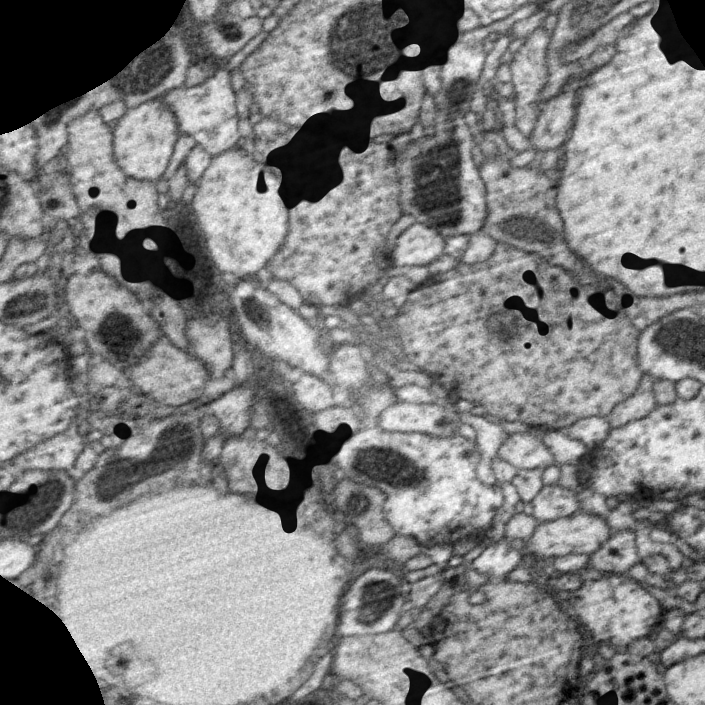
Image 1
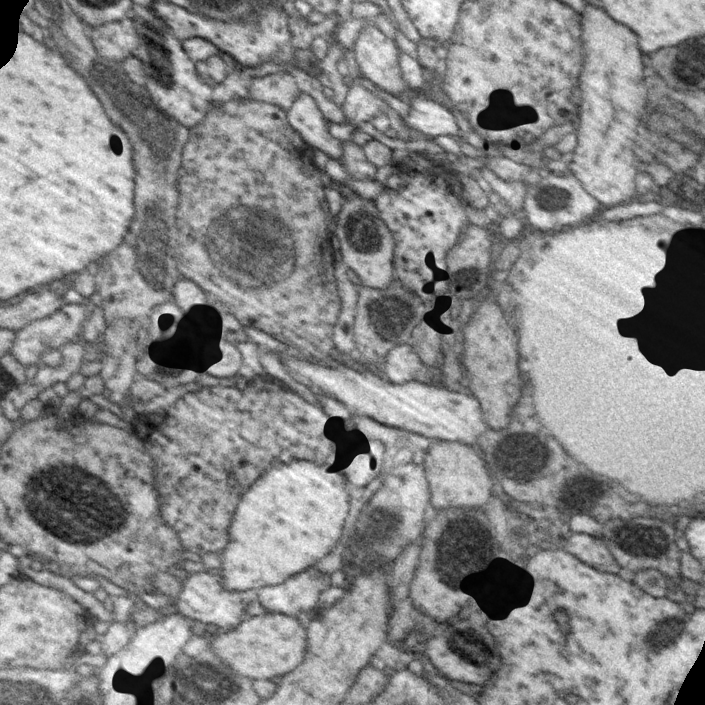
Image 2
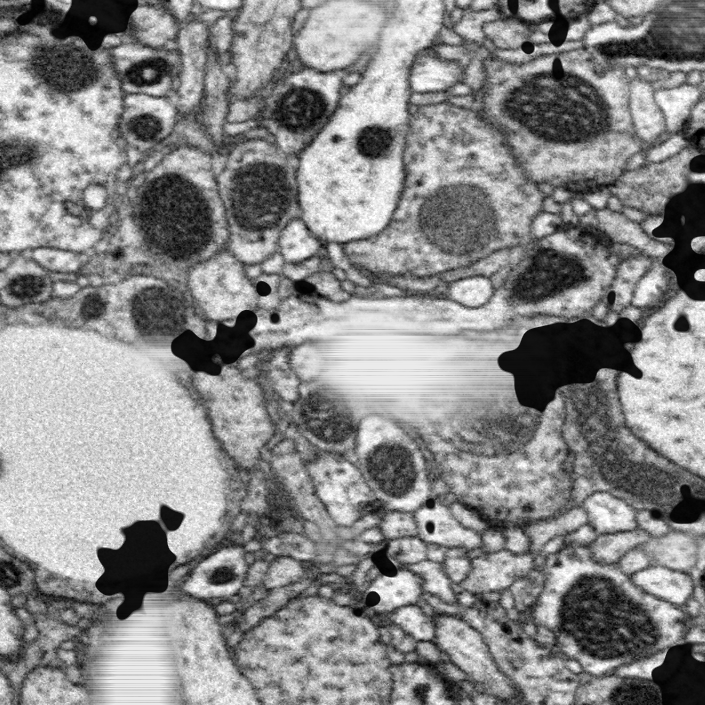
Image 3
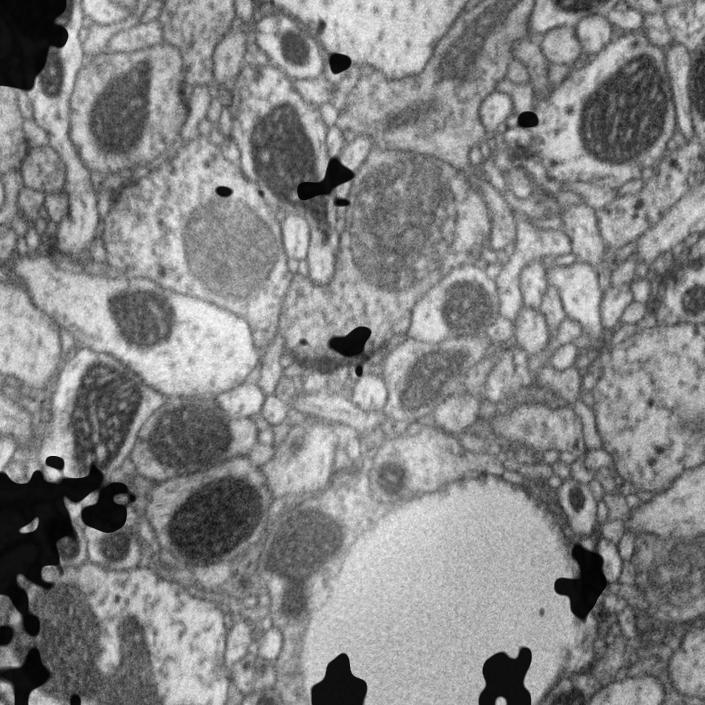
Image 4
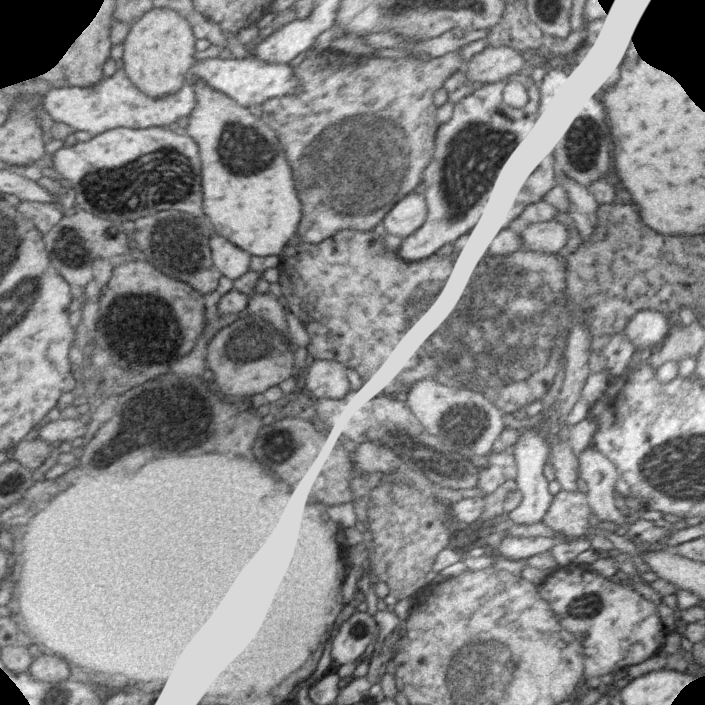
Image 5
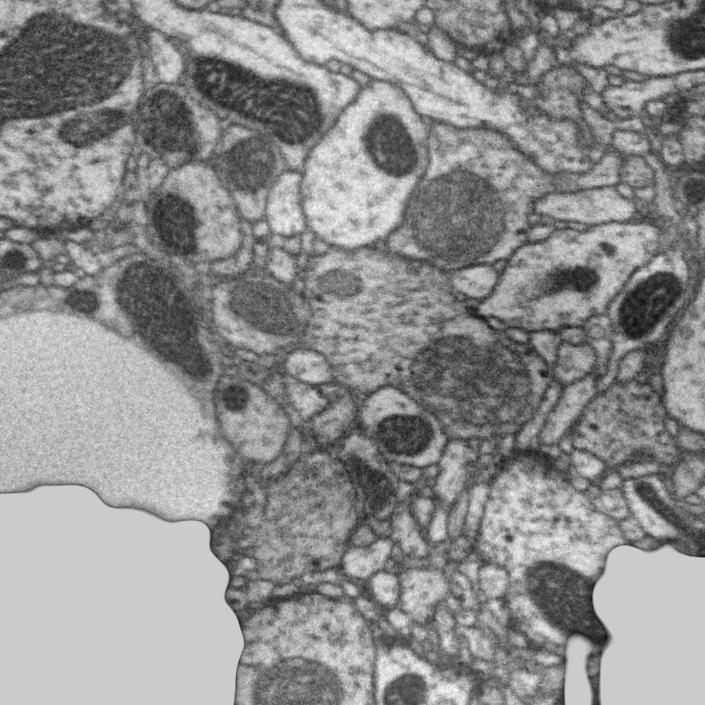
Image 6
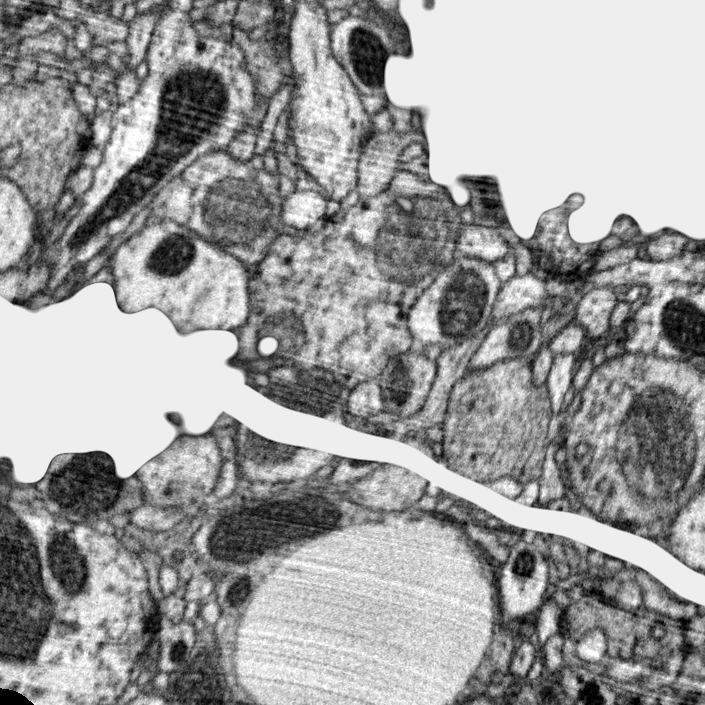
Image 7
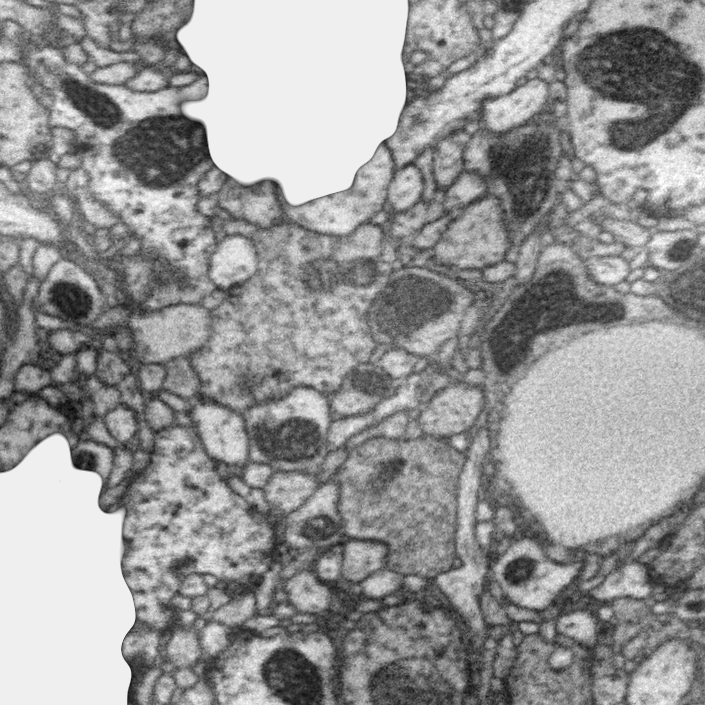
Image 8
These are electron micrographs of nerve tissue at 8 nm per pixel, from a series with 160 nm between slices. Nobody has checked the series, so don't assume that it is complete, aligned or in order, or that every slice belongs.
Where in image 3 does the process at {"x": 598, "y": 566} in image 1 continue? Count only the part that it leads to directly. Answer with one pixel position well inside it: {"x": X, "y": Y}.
{"x": 546, "y": 684}

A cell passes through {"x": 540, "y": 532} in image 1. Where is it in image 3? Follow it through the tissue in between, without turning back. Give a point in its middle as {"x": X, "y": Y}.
{"x": 467, "y": 649}

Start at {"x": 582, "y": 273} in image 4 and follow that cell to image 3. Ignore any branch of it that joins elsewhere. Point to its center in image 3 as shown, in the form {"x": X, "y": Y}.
{"x": 391, "y": 590}

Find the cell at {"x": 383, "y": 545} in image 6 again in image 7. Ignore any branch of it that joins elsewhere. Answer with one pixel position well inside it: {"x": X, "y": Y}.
{"x": 558, "y": 380}

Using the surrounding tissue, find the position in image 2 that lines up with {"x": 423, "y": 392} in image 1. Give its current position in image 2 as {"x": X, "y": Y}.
{"x": 348, "y": 272}

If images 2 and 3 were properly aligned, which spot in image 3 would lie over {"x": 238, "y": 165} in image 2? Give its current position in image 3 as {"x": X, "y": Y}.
{"x": 531, "y": 481}

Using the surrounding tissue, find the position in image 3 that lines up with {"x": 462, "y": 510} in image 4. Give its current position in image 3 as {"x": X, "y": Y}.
{"x": 199, "y": 460}

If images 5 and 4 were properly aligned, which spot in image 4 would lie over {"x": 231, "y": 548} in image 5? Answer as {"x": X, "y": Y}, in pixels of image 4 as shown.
{"x": 471, "y": 562}

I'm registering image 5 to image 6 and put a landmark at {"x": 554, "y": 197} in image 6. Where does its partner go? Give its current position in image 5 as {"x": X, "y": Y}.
{"x": 435, "y": 79}

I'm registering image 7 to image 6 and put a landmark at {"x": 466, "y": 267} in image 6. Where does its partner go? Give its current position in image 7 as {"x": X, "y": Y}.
{"x": 294, "y": 217}

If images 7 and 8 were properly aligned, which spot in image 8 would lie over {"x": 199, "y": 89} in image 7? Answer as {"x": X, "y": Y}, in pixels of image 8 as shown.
{"x": 144, "y": 144}

